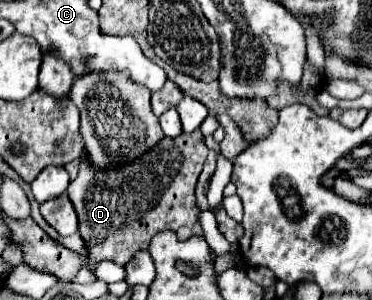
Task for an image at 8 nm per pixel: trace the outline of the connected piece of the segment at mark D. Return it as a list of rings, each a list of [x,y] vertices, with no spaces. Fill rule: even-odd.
[[[194,131],[190,135],[182,133],[176,139],[162,137],[154,147],[150,147],[140,157],[132,159],[130,163],[124,163],[120,167],[110,169],[98,169],[90,163],[88,155],[82,153],[80,159],[80,171],[74,181],[68,185],[68,197],[76,209],[78,215],[78,233],[84,239],[84,245],[88,249],[86,257],[86,269],[94,273],[96,265],[100,261],[114,261],[118,265],[126,265],[136,251],[148,249],[150,239],[160,231],[174,231],[180,241],[186,241],[194,235],[202,235],[200,227],[200,209],[196,205],[196,181],[202,171],[202,165],[206,161],[208,147],[204,145],[204,137],[200,131]]]

